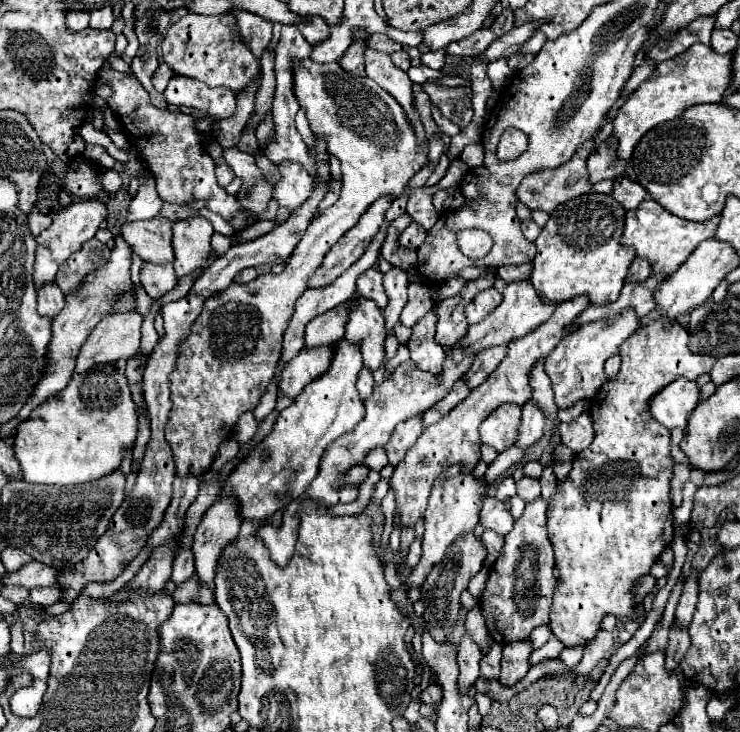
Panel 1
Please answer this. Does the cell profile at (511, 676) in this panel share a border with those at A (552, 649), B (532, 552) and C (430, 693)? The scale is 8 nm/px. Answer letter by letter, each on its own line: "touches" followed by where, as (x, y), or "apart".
A: touches (528, 659)
B: touches (515, 641)
C: apart

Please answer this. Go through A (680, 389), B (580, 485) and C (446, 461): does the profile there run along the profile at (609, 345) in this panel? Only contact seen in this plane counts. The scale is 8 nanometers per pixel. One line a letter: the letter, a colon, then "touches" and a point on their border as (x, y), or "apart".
A: apart
B: touches (626, 338)
C: touches (555, 345)

